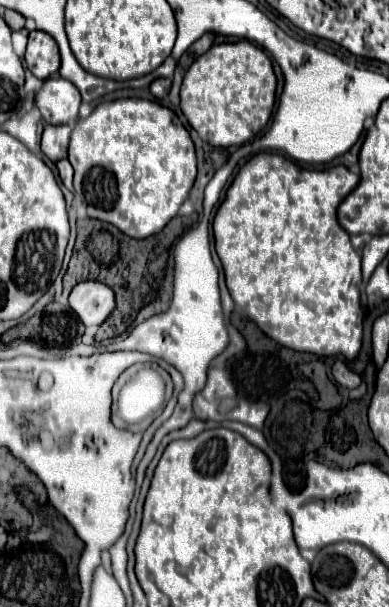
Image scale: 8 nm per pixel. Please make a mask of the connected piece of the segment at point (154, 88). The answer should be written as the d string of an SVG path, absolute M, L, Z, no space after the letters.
M156 79L156 81L152 81L152 85L150 85L150 93L156 97L156 99L162 99L162 97L166 97L168 95L168 91L170 91L170 85L172 85L172 79Z

